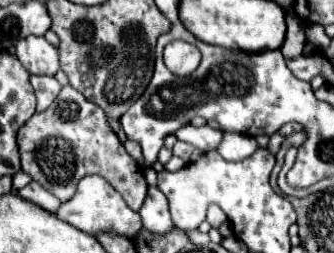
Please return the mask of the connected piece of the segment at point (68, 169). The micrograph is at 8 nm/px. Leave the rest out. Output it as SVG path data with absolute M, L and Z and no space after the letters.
M65 85L61 89L59 97L47 111L35 113L25 123L25 127L19 129L17 141L21 153L21 169L31 175L33 181L51 191L59 201L71 199L75 195L77 183L85 175L97 173L121 193L121 197L133 211L141 209L147 195L143 169L131 159L131 155L127 155L123 143L107 125L105 111L85 99L71 85Z

